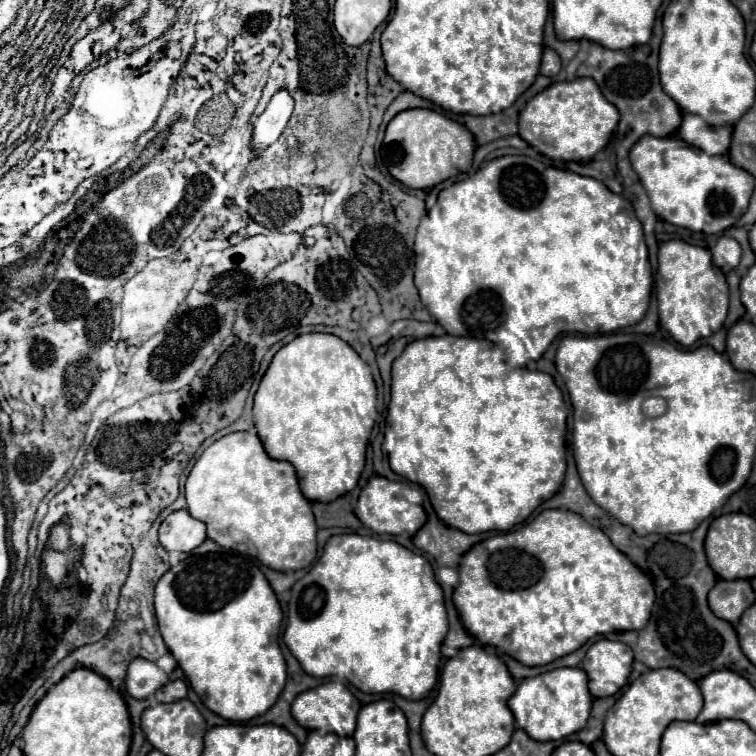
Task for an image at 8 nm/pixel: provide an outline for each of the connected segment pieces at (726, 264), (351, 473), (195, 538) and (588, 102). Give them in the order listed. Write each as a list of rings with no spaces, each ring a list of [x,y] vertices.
[[[721,236],[715,244],[715,248],[711,250],[711,254],[713,254],[713,264],[727,274],[733,268],[737,268],[739,258],[741,258],[741,246],[737,240],[733,240],[729,236]]]
[[[301,334],[273,356],[255,392],[253,418],[265,452],[273,460],[293,464],[303,496],[309,502],[333,502],[358,485],[365,466],[367,440],[378,417],[376,402],[371,370],[347,342],[333,334]]]
[[[177,510],[169,514],[159,528],[159,542],[165,550],[191,552],[205,540],[205,524],[191,518],[187,510]]]
[[[577,78],[573,82],[555,82],[533,96],[519,114],[519,136],[549,158],[589,162],[607,146],[617,122],[617,108],[605,100],[595,80]]]

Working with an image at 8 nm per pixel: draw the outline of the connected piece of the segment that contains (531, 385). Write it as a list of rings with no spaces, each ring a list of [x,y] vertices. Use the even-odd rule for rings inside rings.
[[[429,336],[421,340],[413,340],[403,354],[393,362],[393,378],[391,378],[391,402],[387,410],[387,428],[382,451],[388,458],[391,470],[411,482],[417,482],[429,494],[429,500],[437,512],[437,516],[451,528],[457,528],[467,534],[489,532],[489,530],[511,530],[513,526],[521,524],[529,518],[529,514],[543,502],[549,500],[561,486],[563,476],[567,470],[566,464],[566,431],[567,408],[561,390],[553,382],[549,374],[531,371],[525,366],[513,368],[507,362],[507,356],[498,344],[491,344],[489,340],[475,340],[475,338],[459,338],[459,336]]]

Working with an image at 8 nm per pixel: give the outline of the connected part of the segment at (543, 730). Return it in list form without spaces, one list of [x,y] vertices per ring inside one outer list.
[[[557,668],[535,678],[525,678],[507,704],[519,728],[523,728],[533,740],[549,742],[583,730],[589,718],[591,702],[593,696],[587,690],[587,674],[579,668]]]

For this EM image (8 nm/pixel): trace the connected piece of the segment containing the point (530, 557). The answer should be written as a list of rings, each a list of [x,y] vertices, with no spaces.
[[[543,510],[523,528],[475,544],[461,560],[459,586],[453,592],[453,604],[465,630],[481,644],[495,646],[525,666],[549,664],[575,652],[597,634],[643,630],[653,602],[651,580],[599,528],[569,510]]]

